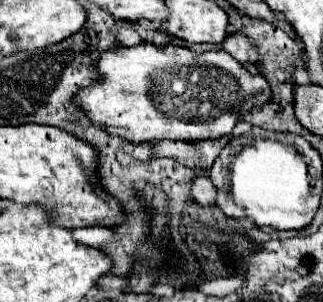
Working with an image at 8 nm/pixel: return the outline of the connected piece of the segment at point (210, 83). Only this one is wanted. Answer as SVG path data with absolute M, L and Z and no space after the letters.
M139 43L135 47L117 47L103 51L97 61L99 77L85 89L81 89L73 103L85 113L85 117L99 129L109 135L119 135L131 143L149 143L155 139L171 141L201 141L201 139L219 139L231 135L235 123L255 105L269 101L269 83L259 73L249 73L241 63L237 63L225 51L207 51L197 53L187 47L165 45L157 47L151 43Z

